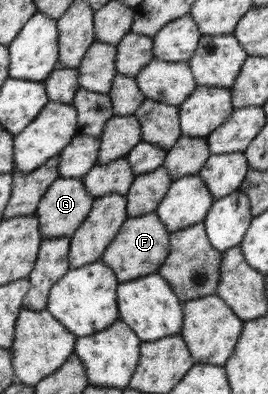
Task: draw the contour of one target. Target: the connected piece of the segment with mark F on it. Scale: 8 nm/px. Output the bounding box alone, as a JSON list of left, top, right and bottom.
[101,211,170,283]

